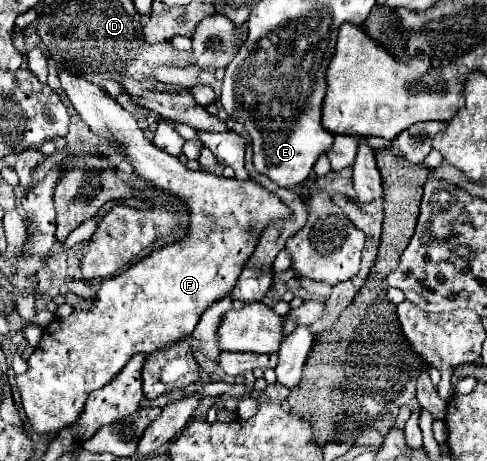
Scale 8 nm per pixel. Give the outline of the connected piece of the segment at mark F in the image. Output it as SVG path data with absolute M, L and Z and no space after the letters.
M60 72L58 76L62 82L62 88L68 94L68 100L72 102L74 110L82 116L82 120L88 124L88 128L100 138L106 138L110 144L114 144L118 152L122 152L124 158L132 164L134 172L140 178L144 178L152 188L168 192L174 198L180 198L184 202L184 208L190 214L190 226L182 240L172 242L164 248L158 248L146 258L142 258L138 264L134 264L130 270L102 280L100 290L96 294L96 306L92 310L88 312L74 310L68 318L54 318L44 328L40 344L36 346L34 354L28 358L28 372L16 376L16 386L22 398L22 406L36 434L58 434L62 428L76 424L90 392L100 390L110 380L114 380L134 354L138 352L150 354L150 352L162 350L168 344L178 342L184 336L192 334L202 312L210 304L218 302L220 298L232 292L244 264L252 256L268 222L284 220L292 214L290 208L282 204L276 194L268 192L254 180L220 178L206 170L198 170L198 172L188 170L176 156L170 156L160 148L156 148L144 136L144 130L140 130L136 118L128 110L124 110L114 98L104 94L104 88L90 84L80 76L72 76L70 72Z

